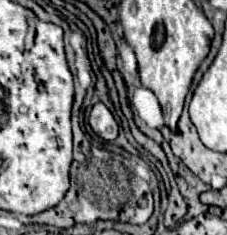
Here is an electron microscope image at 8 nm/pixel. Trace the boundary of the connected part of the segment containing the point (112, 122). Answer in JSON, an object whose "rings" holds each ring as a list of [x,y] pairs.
{"rings":[[[101,102],[93,105],[91,117],[89,117],[89,125],[105,141],[113,141],[117,137],[117,133],[119,133],[119,131],[115,131],[117,129],[117,122],[112,113]]]}

